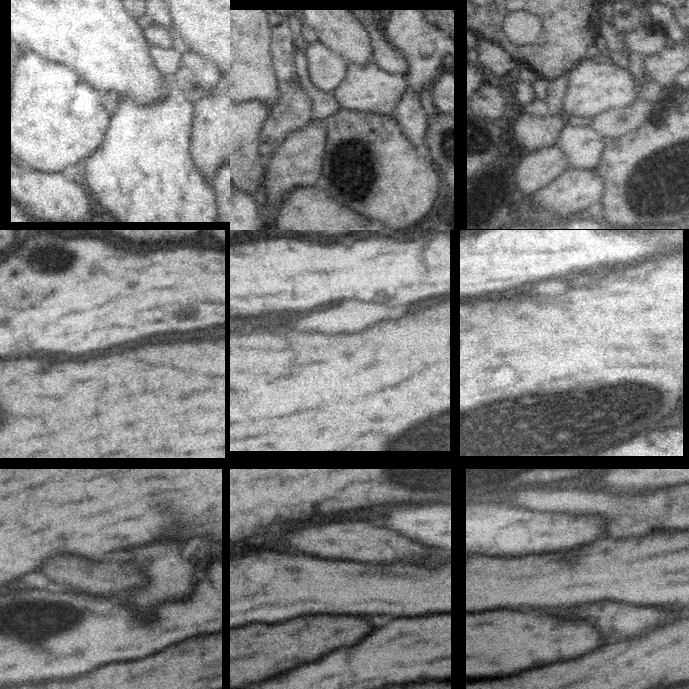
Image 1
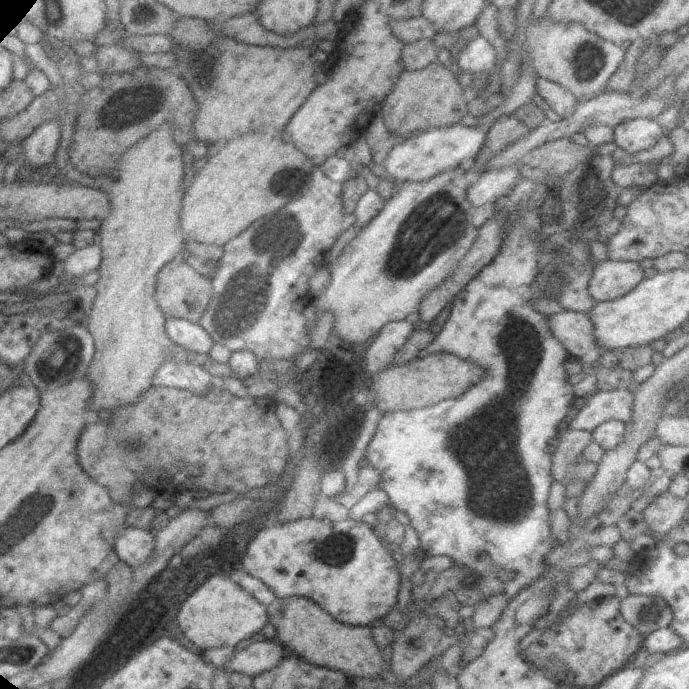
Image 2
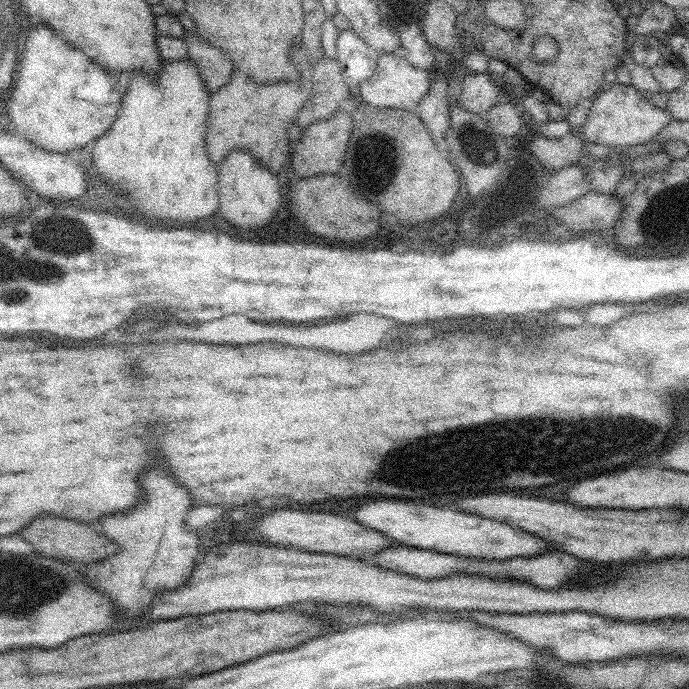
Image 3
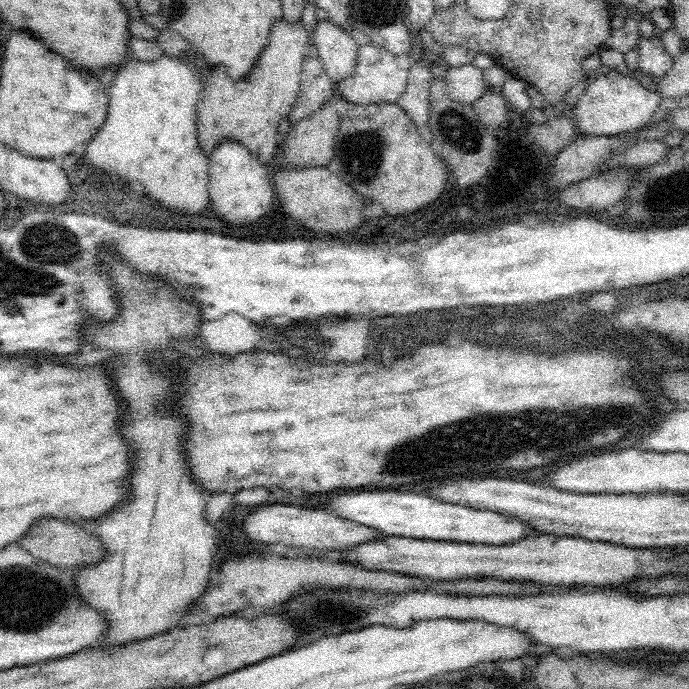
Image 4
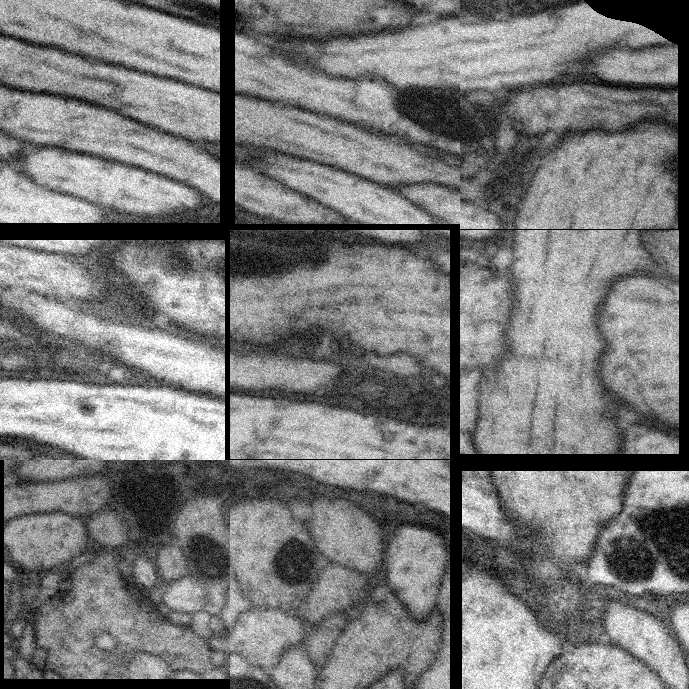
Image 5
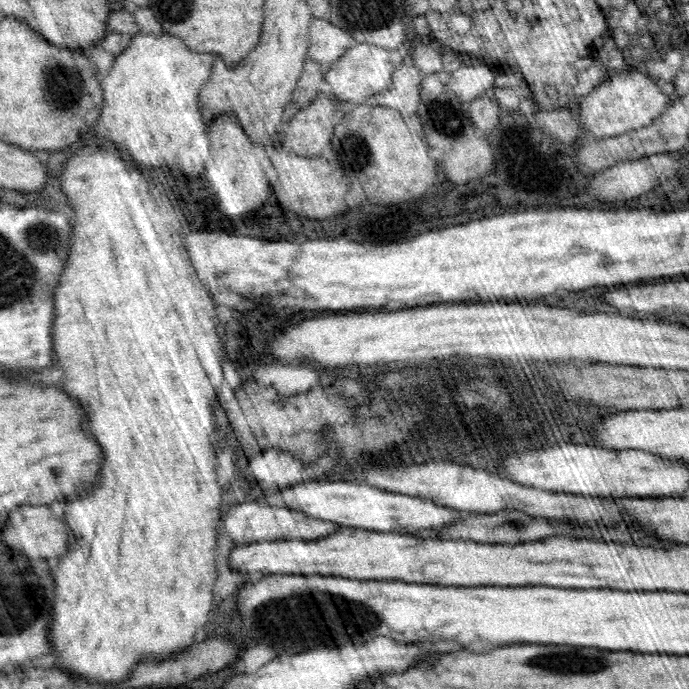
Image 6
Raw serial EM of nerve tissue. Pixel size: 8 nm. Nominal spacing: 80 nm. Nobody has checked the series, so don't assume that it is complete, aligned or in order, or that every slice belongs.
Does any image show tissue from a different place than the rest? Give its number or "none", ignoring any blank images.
2

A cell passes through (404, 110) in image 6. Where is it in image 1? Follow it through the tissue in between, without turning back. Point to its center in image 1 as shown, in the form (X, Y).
(411, 117)

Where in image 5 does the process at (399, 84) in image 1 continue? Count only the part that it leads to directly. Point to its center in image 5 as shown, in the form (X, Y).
(262, 635)

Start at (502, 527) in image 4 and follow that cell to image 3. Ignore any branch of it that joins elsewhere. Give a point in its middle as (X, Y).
(441, 529)

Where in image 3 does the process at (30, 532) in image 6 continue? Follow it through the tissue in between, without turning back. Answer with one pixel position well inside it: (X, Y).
(53, 536)

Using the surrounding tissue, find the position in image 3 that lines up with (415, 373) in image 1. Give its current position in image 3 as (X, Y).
(422, 393)

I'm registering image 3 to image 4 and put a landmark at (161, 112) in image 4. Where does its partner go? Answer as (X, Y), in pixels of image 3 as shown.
(173, 106)

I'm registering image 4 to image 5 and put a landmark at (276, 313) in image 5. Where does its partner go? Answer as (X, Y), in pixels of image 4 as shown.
(432, 391)

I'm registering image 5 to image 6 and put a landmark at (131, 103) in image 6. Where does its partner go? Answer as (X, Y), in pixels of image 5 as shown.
(514, 674)

